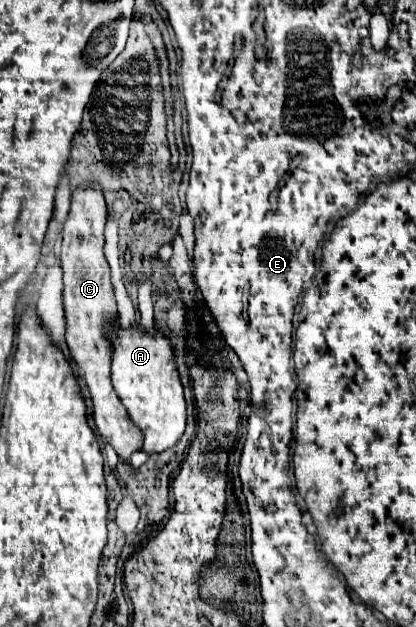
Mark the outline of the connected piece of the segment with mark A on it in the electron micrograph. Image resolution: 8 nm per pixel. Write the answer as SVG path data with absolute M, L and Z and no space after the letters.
M120 327L112 357L112 385L122 405L126 407L132 423L142 431L142 451L146 455L158 455L174 447L184 435L186 425L186 401L182 383L176 371L172 345L156 329L128 329Z

